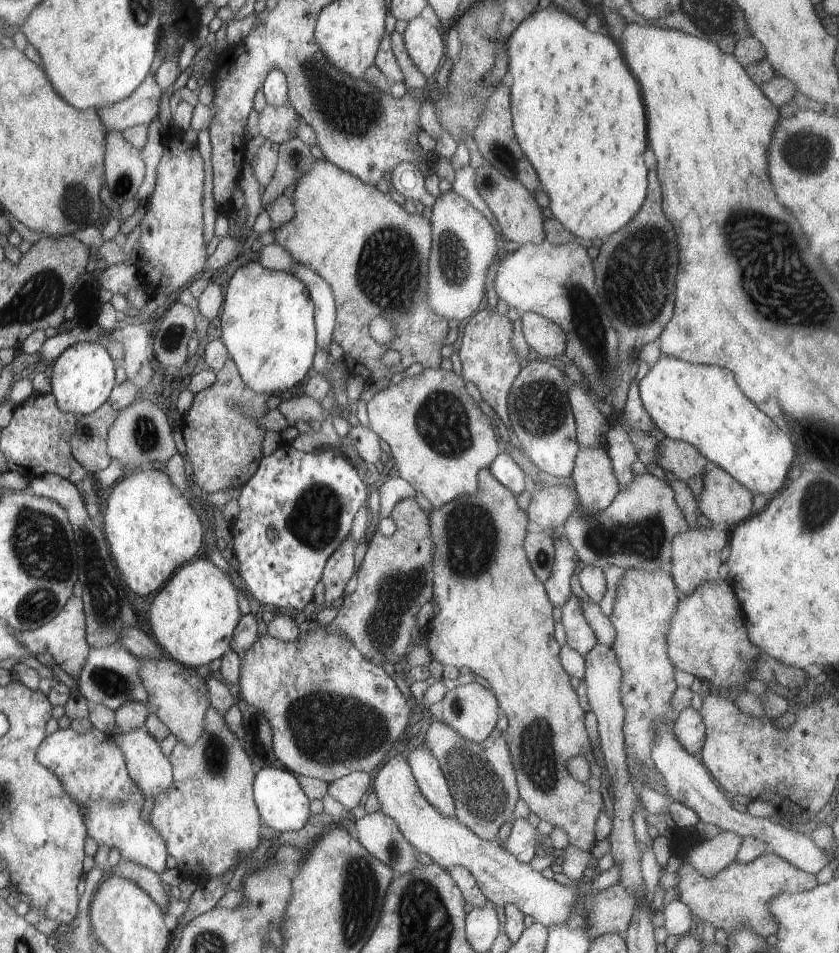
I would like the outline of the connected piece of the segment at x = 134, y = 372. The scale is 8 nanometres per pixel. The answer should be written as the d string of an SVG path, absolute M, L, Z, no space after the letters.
M146 323L124 325L115 327L109 334L108 340L120 342L124 356L119 364L124 368L126 378L129 379L142 393L144 386L151 378L150 366L152 352L152 332L145 330Z

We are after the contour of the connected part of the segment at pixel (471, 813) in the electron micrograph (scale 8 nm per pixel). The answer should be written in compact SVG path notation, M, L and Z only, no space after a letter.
M433 721L424 736L424 747L428 749L434 759L440 764L441 772L446 780L450 795L454 802L455 819L466 826L475 836L481 840L496 841L499 827L512 817L513 807L520 797L516 783L515 771L511 766L511 759L506 741L506 733L493 729L485 740L480 743L463 738L443 721Z

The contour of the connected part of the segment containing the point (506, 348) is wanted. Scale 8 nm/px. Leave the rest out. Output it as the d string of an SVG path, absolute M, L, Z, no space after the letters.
M485 308L473 313L463 326L463 336L457 351L461 362L461 378L464 382L472 382L485 401L507 428L510 430L510 420L506 403L507 393L511 383L522 367L518 356L511 346L512 322L506 315L497 314L496 310Z

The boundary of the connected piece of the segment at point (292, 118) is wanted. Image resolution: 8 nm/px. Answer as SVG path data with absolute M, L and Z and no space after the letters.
M266 104L258 114L256 134L261 134L265 140L280 145L295 137L299 123L298 114L289 104L278 107Z

